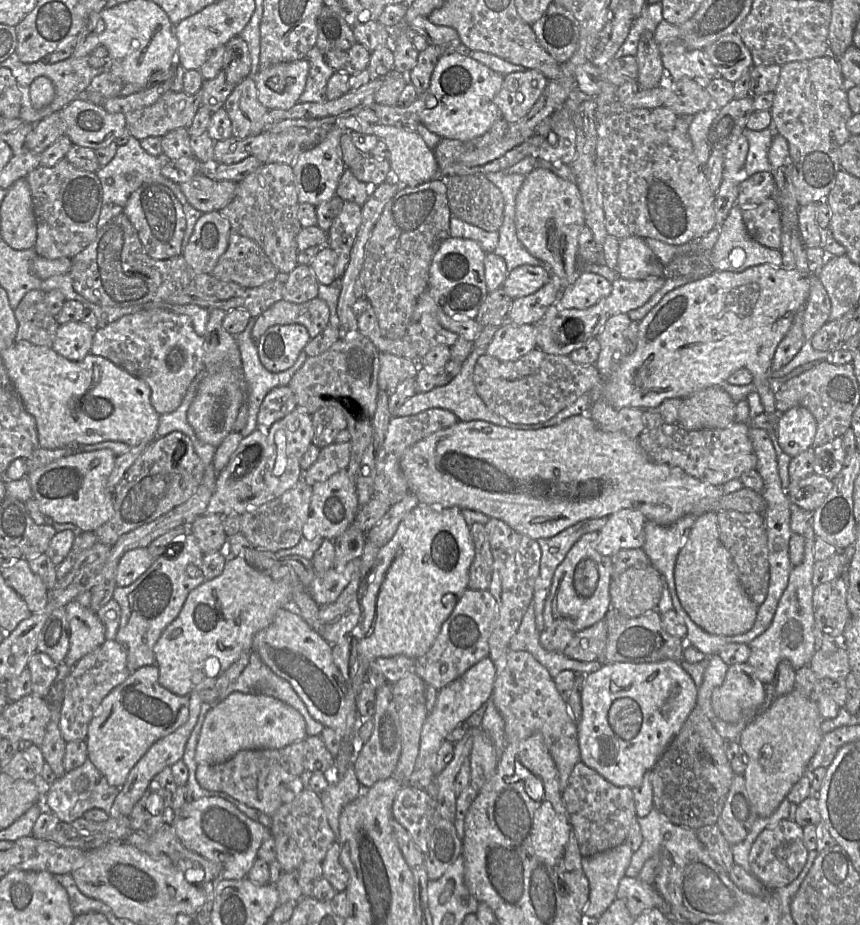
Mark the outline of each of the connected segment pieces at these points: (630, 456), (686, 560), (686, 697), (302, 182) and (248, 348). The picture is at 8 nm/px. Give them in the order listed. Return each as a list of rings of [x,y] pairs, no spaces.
[[[588,414],[570,416],[557,425],[532,430],[502,427],[482,420],[459,421],[455,425],[437,431],[408,448],[401,457],[400,467],[408,484],[408,492],[413,493],[420,503],[441,505],[443,508],[456,506],[461,509],[481,512],[489,518],[502,520],[516,532],[534,540],[553,537],[580,521],[609,517],[622,509],[638,510],[645,515],[647,521],[653,521],[661,526],[670,526],[687,515],[693,515],[693,509],[702,500],[718,500],[725,494],[722,486],[703,482],[687,474],[679,467],[654,462],[648,457],[637,439],[630,438],[619,431],[605,432],[600,430]]]
[[[708,511],[696,517],[687,542],[677,556],[674,580],[683,609],[703,631],[735,636],[753,627],[758,606],[744,591],[733,558],[719,539],[717,512]]]
[[[664,660],[655,663],[614,663],[604,665],[596,672],[585,675],[584,689],[582,692],[582,716],[578,723],[578,742],[581,761],[591,769],[597,771],[607,781],[618,787],[638,787],[647,771],[657,764],[658,760],[668,748],[672,740],[679,733],[688,716],[697,705],[698,687],[691,676],[683,669],[680,662]]]
[[[339,127],[330,130],[325,140],[314,148],[301,153],[292,164],[299,203],[309,203],[314,207],[332,199],[346,166],[342,159],[340,137],[344,131]]]
[[[251,317],[245,330],[235,336],[246,381],[246,403],[248,405],[246,428],[241,432],[243,438],[257,429],[258,413],[265,396],[276,387],[288,386],[292,376],[308,357],[302,350],[295,363],[289,369],[278,373],[268,371],[260,362],[257,343],[251,337],[255,322],[256,318]]]

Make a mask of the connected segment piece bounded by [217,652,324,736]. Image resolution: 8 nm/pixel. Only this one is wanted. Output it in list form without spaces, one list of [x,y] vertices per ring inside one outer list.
[[[250,652],[248,665],[241,675],[221,693],[217,702],[224,700],[233,692],[269,695],[292,706],[304,718],[307,736],[321,735],[324,729],[324,726],[309,714],[305,704],[289,682],[274,674],[256,652]]]

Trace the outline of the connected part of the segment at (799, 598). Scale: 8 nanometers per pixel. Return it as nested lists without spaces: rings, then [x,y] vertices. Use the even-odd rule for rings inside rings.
[[[790,503],[790,528],[793,534],[799,534],[805,539],[804,559],[797,565],[792,566],[789,580],[783,592],[775,615],[769,628],[752,640],[748,646],[751,654],[747,661],[757,678],[764,685],[771,685],[775,681],[778,664],[786,660],[796,671],[804,666],[810,665],[811,659],[817,649],[817,640],[814,636],[814,611],[813,611],[813,545],[816,538],[810,521],[811,512],[807,512],[799,506]]]

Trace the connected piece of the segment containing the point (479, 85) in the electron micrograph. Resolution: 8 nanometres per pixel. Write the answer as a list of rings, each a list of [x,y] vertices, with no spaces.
[[[456,52],[439,58],[428,90],[411,106],[405,108],[374,104],[371,108],[379,124],[402,128],[406,119],[418,119],[441,138],[469,141],[485,134],[502,116],[494,99],[502,87],[503,78],[500,73]]]

